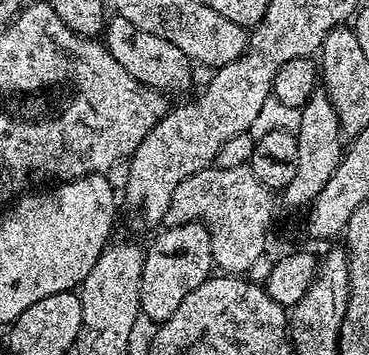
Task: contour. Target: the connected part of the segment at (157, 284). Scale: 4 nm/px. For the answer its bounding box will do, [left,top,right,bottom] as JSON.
[141,222,214,324]

